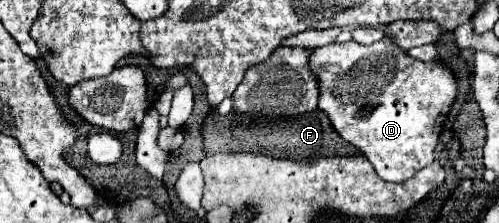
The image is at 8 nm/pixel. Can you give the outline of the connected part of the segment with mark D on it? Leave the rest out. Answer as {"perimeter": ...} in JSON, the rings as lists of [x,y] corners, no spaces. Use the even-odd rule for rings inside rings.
{"perimeter":[[[380,39],[372,45],[360,45],[356,41],[348,43],[330,43],[314,49],[310,67],[320,81],[320,103],[318,107],[328,113],[334,129],[350,145],[358,147],[364,157],[374,165],[376,173],[392,183],[400,183],[416,175],[428,163],[434,161],[434,147],[448,119],[448,111],[456,97],[456,77],[450,69],[440,63],[424,63],[412,59],[408,53],[400,51],[392,39]],[[372,109],[368,117],[360,113]]]}

